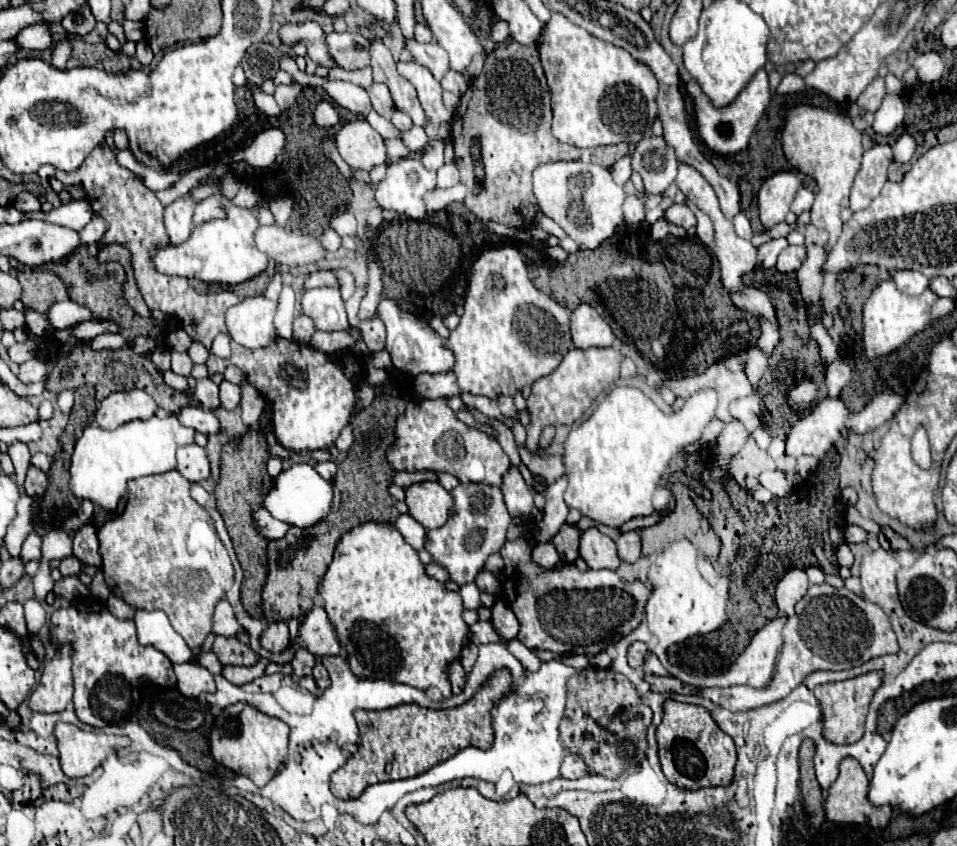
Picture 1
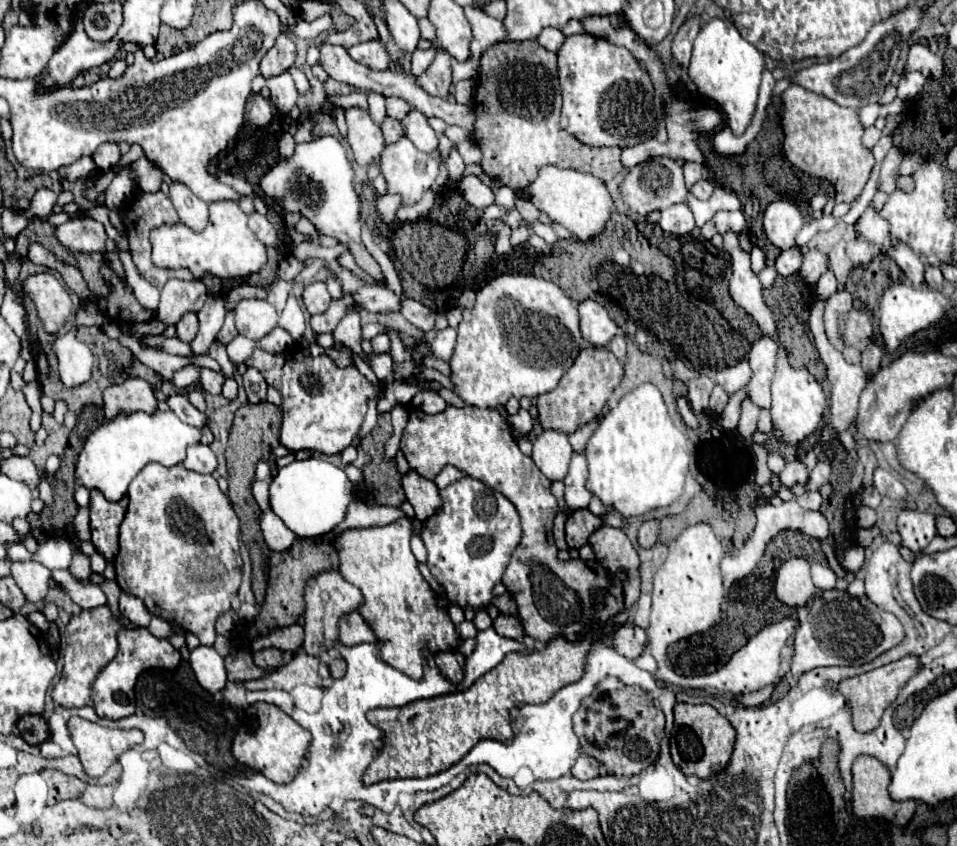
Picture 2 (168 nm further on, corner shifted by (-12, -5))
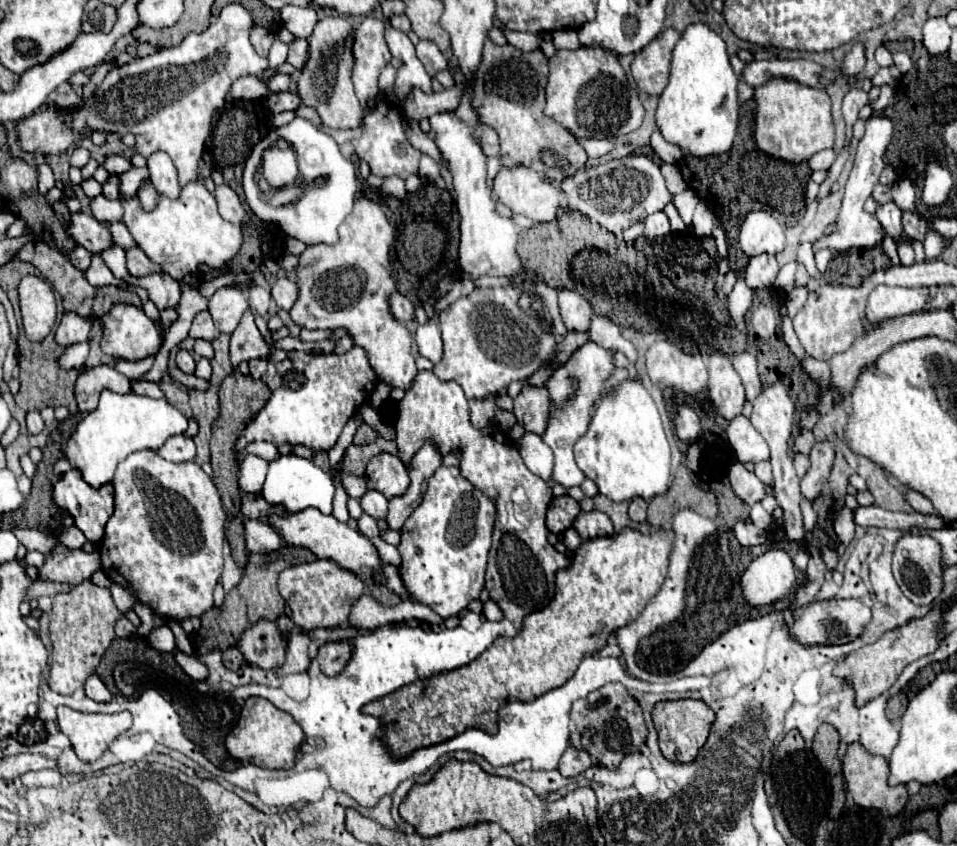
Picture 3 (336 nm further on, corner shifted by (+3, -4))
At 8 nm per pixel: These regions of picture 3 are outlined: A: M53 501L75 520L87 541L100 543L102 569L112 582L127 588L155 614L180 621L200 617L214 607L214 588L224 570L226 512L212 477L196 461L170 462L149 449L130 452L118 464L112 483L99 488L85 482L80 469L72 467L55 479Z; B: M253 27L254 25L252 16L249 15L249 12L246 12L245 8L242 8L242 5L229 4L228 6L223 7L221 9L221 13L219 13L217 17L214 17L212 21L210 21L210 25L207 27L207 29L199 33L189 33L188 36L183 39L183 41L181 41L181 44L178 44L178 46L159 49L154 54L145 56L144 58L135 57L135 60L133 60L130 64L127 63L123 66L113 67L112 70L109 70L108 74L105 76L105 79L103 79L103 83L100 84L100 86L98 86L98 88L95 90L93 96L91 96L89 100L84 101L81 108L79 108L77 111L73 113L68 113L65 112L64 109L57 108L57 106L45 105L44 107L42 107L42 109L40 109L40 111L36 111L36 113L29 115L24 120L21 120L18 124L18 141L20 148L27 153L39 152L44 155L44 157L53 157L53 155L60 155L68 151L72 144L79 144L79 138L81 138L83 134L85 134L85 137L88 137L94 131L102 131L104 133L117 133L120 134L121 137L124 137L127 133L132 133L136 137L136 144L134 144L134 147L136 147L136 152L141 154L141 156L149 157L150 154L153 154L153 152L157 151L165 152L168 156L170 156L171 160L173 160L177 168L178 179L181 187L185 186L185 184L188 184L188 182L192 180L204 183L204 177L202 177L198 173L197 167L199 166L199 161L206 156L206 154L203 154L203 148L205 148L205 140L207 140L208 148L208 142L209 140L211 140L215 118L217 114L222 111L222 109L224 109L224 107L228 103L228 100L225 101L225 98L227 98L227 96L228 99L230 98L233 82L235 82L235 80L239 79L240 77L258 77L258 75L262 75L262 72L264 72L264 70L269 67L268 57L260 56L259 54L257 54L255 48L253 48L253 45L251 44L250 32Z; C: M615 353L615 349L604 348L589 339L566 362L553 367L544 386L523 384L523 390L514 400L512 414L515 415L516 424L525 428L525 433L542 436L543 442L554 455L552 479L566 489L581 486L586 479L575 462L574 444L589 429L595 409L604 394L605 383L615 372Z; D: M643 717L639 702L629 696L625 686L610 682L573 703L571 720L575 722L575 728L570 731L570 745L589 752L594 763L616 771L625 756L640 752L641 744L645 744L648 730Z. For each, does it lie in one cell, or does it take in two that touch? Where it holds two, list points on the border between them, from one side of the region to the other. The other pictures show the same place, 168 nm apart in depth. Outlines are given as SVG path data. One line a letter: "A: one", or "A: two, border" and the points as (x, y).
A: two, border (112, 483), (114, 506), (112, 513), (104, 524), (104, 533), (99, 540), (100, 542)
B: one
C: two, border (544, 386), (552, 404), (548, 410), (542, 435)
D: one

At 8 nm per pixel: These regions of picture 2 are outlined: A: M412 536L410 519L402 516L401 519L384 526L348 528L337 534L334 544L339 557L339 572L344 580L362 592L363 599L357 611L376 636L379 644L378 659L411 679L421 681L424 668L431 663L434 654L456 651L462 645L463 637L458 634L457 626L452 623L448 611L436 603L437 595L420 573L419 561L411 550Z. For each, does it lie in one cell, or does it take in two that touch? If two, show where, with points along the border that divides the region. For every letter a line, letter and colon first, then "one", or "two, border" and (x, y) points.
A: one

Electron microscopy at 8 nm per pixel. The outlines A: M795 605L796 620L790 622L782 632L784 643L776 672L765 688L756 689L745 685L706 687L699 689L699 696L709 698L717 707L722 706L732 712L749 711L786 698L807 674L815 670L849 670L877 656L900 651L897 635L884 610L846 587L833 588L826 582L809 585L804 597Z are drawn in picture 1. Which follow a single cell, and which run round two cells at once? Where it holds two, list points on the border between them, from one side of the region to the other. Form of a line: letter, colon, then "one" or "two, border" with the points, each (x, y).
A: one

